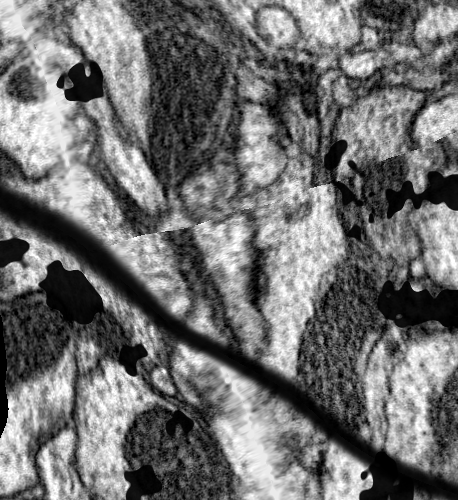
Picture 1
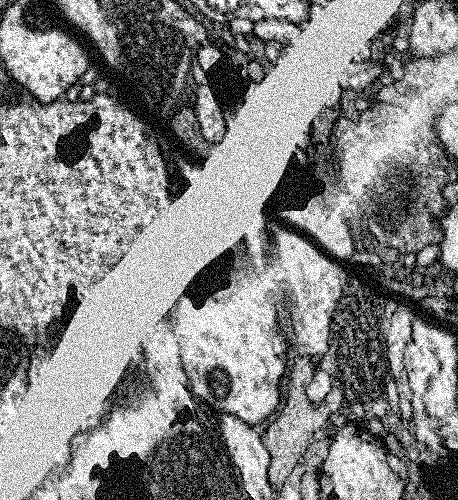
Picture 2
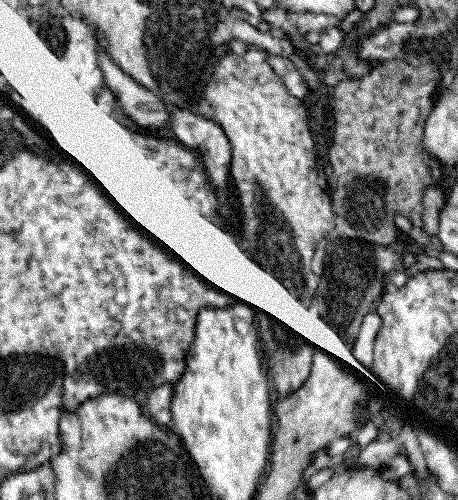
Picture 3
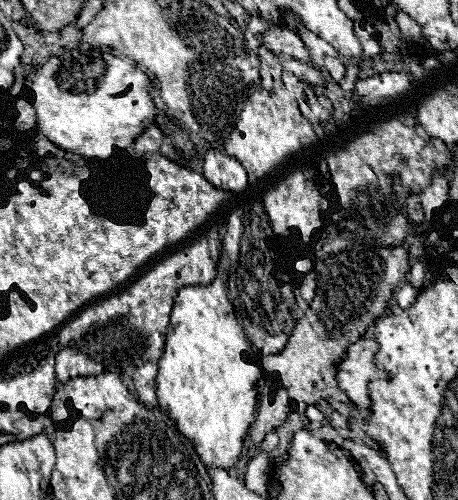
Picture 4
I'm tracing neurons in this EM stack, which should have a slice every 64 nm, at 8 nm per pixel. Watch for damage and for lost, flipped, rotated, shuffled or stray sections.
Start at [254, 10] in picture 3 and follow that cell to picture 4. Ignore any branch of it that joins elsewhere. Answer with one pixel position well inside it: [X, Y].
[256, 26]

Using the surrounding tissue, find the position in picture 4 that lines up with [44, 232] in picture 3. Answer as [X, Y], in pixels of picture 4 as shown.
[42, 242]

